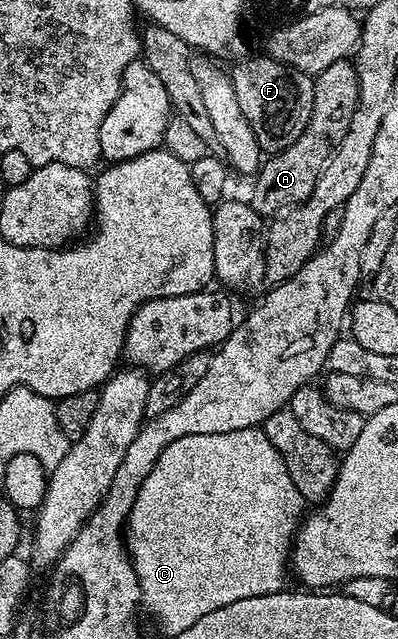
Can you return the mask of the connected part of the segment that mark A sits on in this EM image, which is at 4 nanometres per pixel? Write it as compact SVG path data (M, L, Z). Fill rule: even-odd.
M352 61L336 62L331 64L331 68L323 68L323 72L315 75L311 120L307 120L303 136L299 136L295 144L270 153L255 175L257 183L253 186L251 205L257 214L277 216L309 199L330 156L343 140L343 136L347 136L347 128L351 124L358 98L359 76Z

